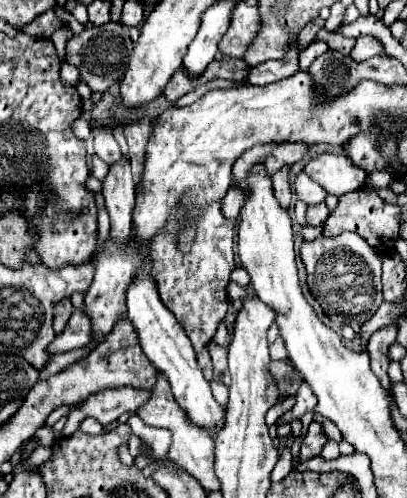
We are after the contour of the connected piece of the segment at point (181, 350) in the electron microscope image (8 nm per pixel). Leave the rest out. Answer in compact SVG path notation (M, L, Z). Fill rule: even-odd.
M145 253L145 265L141 265L129 283L129 289L125 293L125 303L127 303L127 319L135 327L135 333L139 337L141 349L153 361L153 365L165 373L165 377L171 383L171 391L175 395L175 401L189 413L189 419L211 431L211 427L221 429L225 425L225 409L219 407L219 403L211 395L209 381L203 377L199 365L197 365L197 355L193 353L193 345L185 331L181 329L179 321L173 317L173 313L159 301L157 293L157 281L151 275L151 255Z

